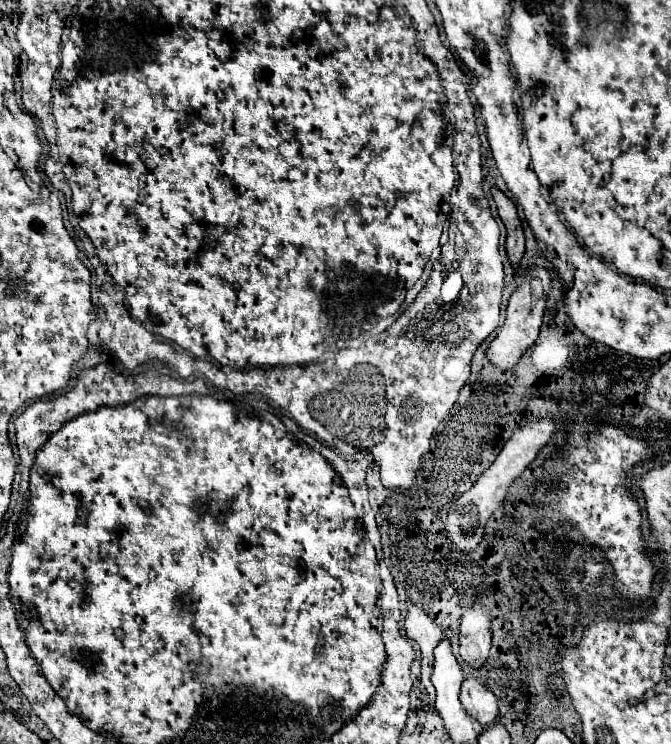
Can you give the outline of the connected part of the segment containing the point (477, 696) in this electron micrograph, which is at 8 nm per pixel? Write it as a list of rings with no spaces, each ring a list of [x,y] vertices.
[[[464,679],[460,703],[482,727],[490,727],[490,723],[496,723],[498,701],[494,693],[488,691],[488,687],[478,679]]]

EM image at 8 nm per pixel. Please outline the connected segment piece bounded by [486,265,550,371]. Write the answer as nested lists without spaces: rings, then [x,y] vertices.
[[[540,265],[530,267],[528,273],[520,279],[518,289],[512,293],[512,297],[508,301],[504,325],[498,329],[494,341],[488,345],[488,351],[486,351],[488,361],[492,365],[496,365],[500,371],[512,369],[518,363],[518,359],[526,353],[526,349],[530,349],[534,345],[534,341],[538,339],[548,293],[550,293],[550,273]]]

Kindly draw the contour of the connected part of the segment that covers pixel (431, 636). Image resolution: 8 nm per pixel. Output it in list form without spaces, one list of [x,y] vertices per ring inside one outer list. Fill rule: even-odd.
[[[412,607],[408,611],[408,617],[404,619],[404,629],[406,635],[418,643],[420,647],[420,655],[422,655],[422,685],[428,691],[430,697],[430,705],[434,709],[434,687],[430,683],[430,675],[432,675],[432,665],[434,665],[434,647],[442,641],[444,633],[440,629],[440,625],[436,625],[428,613],[420,607]]]

